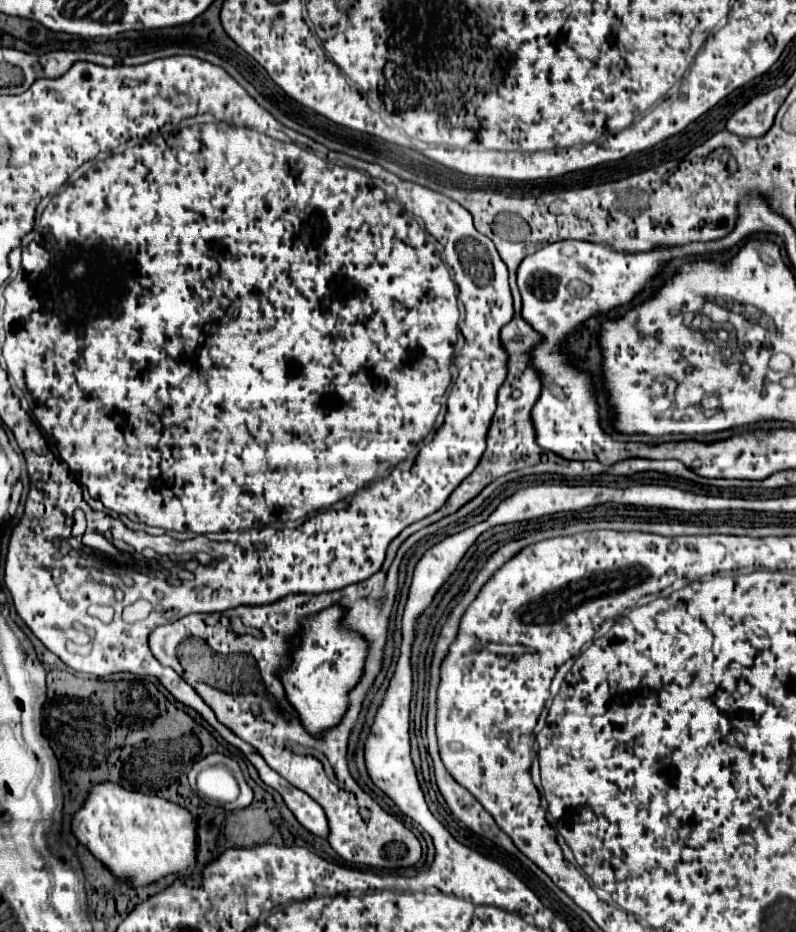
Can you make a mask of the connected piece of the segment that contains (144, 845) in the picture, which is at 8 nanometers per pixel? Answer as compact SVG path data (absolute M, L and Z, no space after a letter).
M103 782L93 786L87 802L73 818L73 834L79 838L79 842L85 844L91 850L91 854L97 860L101 860L115 876L129 878L129 884L133 886L151 884L167 874L189 876L197 854L195 832L197 832L197 824L185 808L157 796L145 796L139 792L125 790L113 782Z

